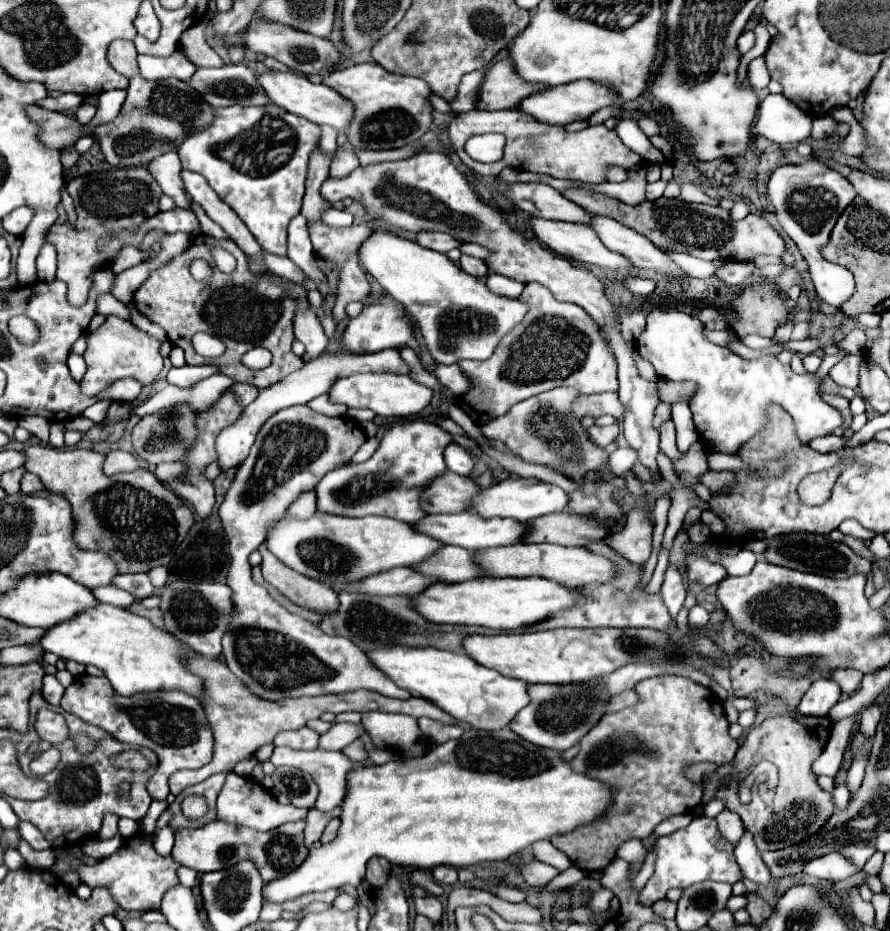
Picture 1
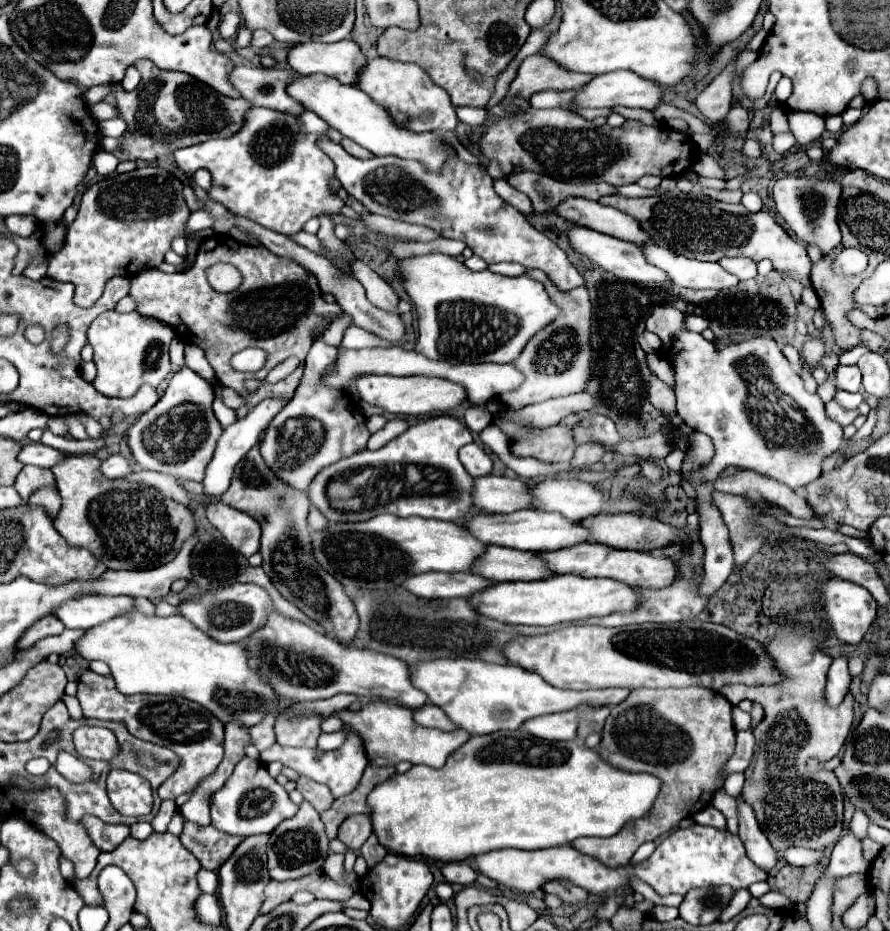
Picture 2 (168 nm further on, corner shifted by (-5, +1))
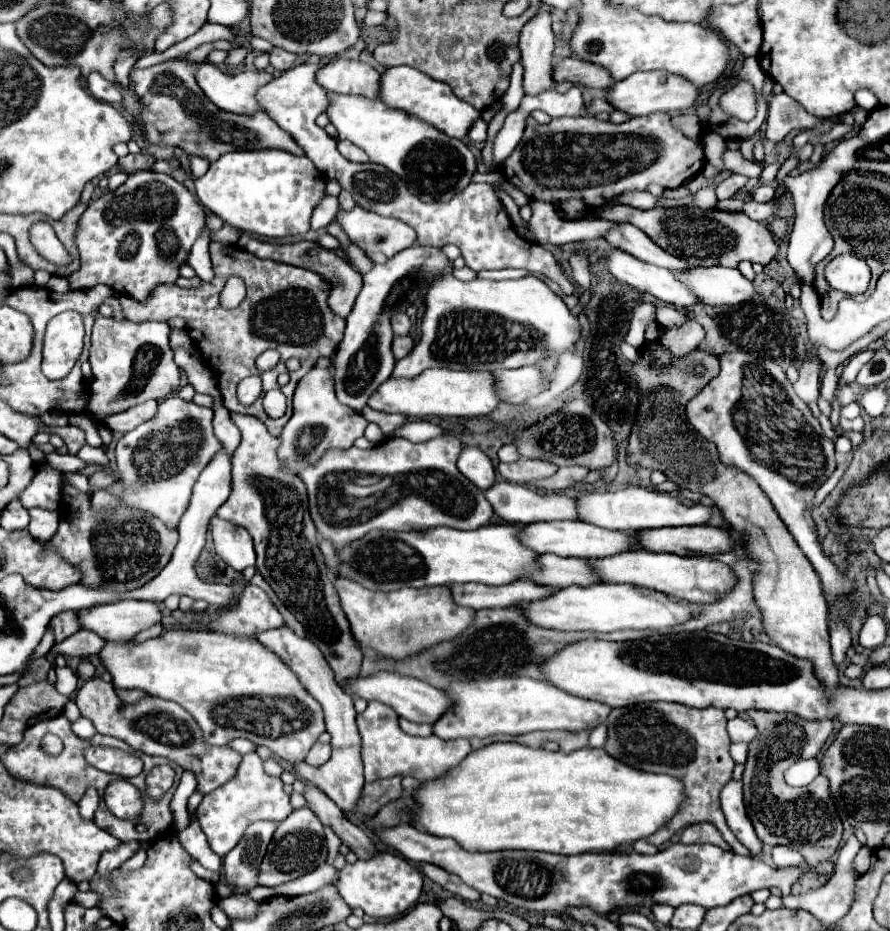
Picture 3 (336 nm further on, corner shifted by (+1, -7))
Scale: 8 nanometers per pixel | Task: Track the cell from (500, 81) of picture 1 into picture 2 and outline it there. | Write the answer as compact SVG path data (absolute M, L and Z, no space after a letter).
M544 54L528 56L520 70L516 80L510 84L508 96L520 96L530 98L534 92L540 90L572 90L582 88L592 80L594 76L580 74L580 72L568 72L566 68L560 68L554 60L548 60Z

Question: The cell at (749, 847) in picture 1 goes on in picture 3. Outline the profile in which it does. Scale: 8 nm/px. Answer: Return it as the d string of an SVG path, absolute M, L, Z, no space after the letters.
M730 780L720 794L720 800L722 800L724 816L728 820L730 830L734 832L734 836L750 850L752 856L760 856L762 854L762 842L758 840L758 836L752 828L752 822L746 816L746 808L742 802L742 782Z

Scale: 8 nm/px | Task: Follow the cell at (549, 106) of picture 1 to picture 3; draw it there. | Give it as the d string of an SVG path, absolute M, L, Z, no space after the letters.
M634 72L628 78L614 82L610 88L604 90L604 100L612 104L612 108L628 112L630 116L648 116L652 112L668 112L668 114L682 112L696 102L696 96L698 88L694 84L670 72Z

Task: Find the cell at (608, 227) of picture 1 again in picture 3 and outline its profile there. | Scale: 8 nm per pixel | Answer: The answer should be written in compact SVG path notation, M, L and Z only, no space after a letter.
M688 268L676 274L676 280L686 284L690 292L710 306L728 306L746 302L756 290L736 268Z

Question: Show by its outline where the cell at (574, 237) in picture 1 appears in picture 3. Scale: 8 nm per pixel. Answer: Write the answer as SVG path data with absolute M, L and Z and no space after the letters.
M622 250L606 252L604 264L618 282L624 282L666 304L692 306L700 302L696 296L690 296L690 290L682 282L678 282L670 270L640 262Z

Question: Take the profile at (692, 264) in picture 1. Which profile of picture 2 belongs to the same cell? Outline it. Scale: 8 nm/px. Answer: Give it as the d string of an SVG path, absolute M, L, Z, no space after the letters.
M726 258L720 260L720 264L724 268L728 268L728 272L734 272L740 280L748 280L748 278L756 278L756 262L748 260L748 258Z

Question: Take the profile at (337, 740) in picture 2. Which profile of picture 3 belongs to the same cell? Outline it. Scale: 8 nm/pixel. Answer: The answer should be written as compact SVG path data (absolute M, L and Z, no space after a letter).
M316 742L316 744L310 748L310 752L308 752L308 756L306 756L306 762L308 762L308 764L314 764L314 766L320 766L320 764L324 764L324 762L330 758L330 754L332 754L332 746L330 746L330 744L320 744L320 742Z

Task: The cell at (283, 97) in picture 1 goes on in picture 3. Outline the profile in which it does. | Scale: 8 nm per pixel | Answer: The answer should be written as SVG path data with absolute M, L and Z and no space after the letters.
M330 92L328 98L330 102L324 114L338 130L340 140L350 140L368 154L370 162L382 164L400 176L410 192L414 192L420 200L448 202L454 192L460 192L466 188L466 184L470 184L470 178L476 170L476 160L462 140L450 138L438 132L434 126L406 116L402 110L388 108L380 100L336 92Z

